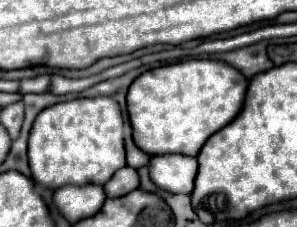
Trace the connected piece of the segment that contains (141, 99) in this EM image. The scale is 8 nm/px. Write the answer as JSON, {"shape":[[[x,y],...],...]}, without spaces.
{"shape":[[[190,59],[140,75],[128,89],[128,117],[138,149],[148,155],[180,153],[196,157],[210,135],[240,111],[248,79],[222,61]]]}

